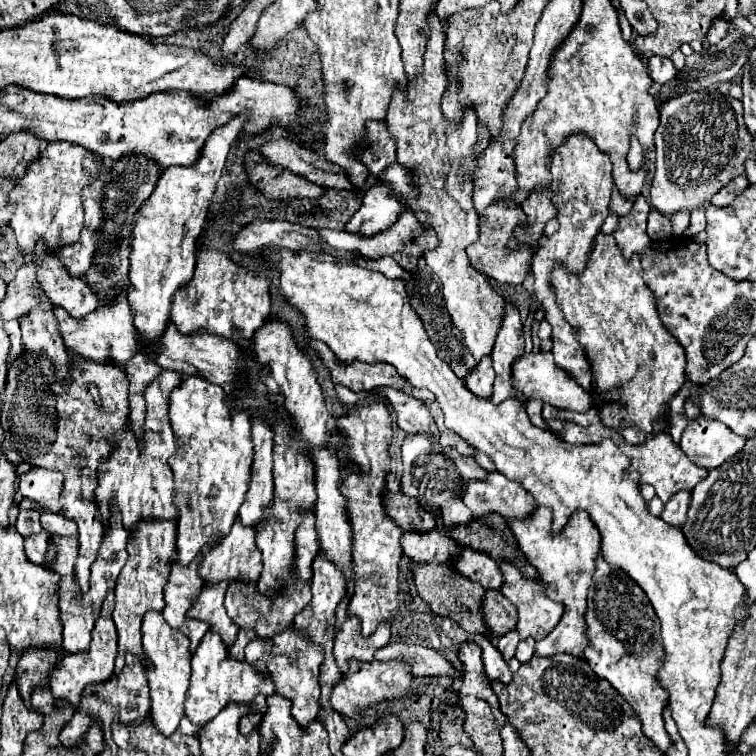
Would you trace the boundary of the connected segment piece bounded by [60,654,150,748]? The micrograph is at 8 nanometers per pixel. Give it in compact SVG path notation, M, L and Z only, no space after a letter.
M128 654L126 656L126 666L124 666L124 670L120 674L114 674L112 680L108 680L104 684L88 686L84 690L82 702L76 708L74 718L60 732L60 742L66 748L74 748L76 744L84 744L84 732L88 732L88 724L96 722L104 730L108 730L118 714L120 714L120 722L122 724L132 722L132 718L136 718L140 722L150 714L148 708L150 708L150 694L148 694L148 682L146 682L144 666L140 664L140 660L134 654Z

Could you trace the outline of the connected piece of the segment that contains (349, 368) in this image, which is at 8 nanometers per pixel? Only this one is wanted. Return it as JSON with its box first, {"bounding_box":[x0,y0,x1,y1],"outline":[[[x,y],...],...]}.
{"bounding_box":[308,340,434,401],"outline":[[[310,340],[308,346],[318,354],[322,364],[330,370],[334,384],[344,384],[354,392],[364,392],[364,390],[372,390],[380,386],[392,386],[422,401],[434,399],[434,395],[429,390],[412,388],[390,364],[374,364],[374,366],[362,364],[362,362],[344,364],[336,358],[336,354],[324,342]]]}

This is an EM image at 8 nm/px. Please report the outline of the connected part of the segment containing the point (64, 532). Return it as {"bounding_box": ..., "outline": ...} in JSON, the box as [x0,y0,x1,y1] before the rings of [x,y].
{"bounding_box":[40,512,78,536],"outline":[[[44,512],[40,516],[40,523],[42,529],[48,532],[48,534],[58,534],[62,536],[78,536],[78,526],[76,522],[64,518],[62,514],[50,514],[50,512]]]}

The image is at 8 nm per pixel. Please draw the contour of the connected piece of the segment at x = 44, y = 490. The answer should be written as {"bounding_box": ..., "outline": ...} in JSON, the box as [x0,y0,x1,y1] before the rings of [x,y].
{"bounding_box":[18,468,64,502],"outline":[[[32,468],[18,476],[18,491],[24,498],[30,498],[34,502],[46,502],[56,500],[62,492],[64,476],[58,470],[46,470],[46,468]]]}

